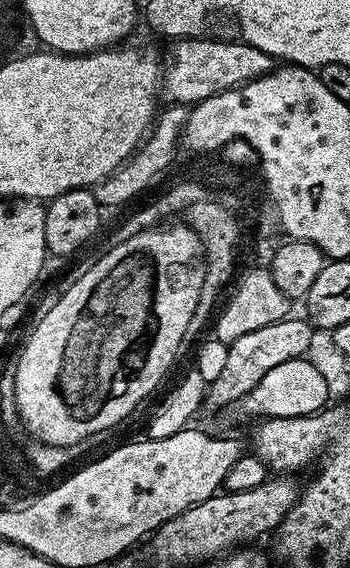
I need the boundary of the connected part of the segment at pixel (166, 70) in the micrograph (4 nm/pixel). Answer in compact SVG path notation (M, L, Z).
M211 36L180 38L169 43L161 59L160 94L170 104L193 104L208 96L243 86L275 69L276 59L247 42L217 42Z

